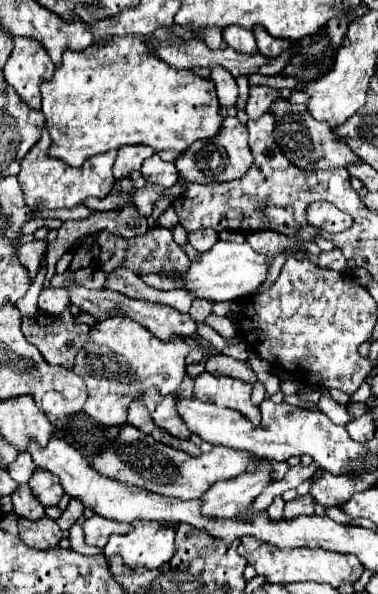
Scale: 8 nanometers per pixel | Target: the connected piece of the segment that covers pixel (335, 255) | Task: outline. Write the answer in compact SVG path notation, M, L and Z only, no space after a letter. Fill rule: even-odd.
M334 247L332 251L322 251L318 255L318 267L332 269L332 271L342 271L342 249Z

